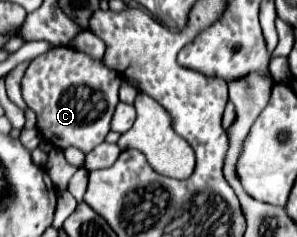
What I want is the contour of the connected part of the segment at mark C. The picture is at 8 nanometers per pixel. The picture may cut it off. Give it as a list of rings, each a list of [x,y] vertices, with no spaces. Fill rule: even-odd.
[[[55,46],[31,62],[21,86],[25,104],[37,114],[41,136],[55,148],[75,146],[87,154],[109,132],[111,116],[119,102],[121,76],[107,68],[103,60],[69,46]]]

